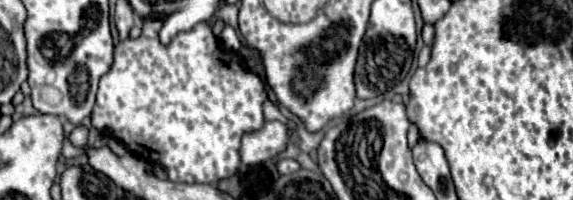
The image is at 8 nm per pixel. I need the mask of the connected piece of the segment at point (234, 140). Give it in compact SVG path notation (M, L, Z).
M154 19L154 21L144 21L144 25L142 25L142 35L140 35L138 39L126 39L126 41L122 41L122 43L118 43L118 45L116 45L116 49L114 49L114 63L112 63L110 71L100 79L100 87L98 87L98 95L96 95L96 105L94 105L94 111L92 111L92 125L94 125L98 131L108 131L108 133L112 133L112 135L114 135L116 139L120 139L120 141L122 141L122 143L124 143L132 153L140 155L142 159L164 165L164 167L166 167L166 171L168 171L168 179L170 179L170 181L176 181L176 183L218 183L220 179L232 177L232 175L238 171L238 165L240 165L240 161L238 161L238 141L242 139L242 133L248 133L250 129L260 129L260 127L262 127L262 121L264 121L262 103L264 103L266 99L268 99L268 95L266 95L266 91L264 91L264 83L262 83L262 81L260 81L252 71L244 69L244 65L240 63L240 59L238 59L238 63L236 63L236 55L234 55L234 53L228 53L228 51L222 51L222 49L220 49L218 39L212 35L210 25L198 25L198 29L192 29L190 33L180 33L180 35L178 35L170 45L162 45L162 43L158 41L158 19Z

